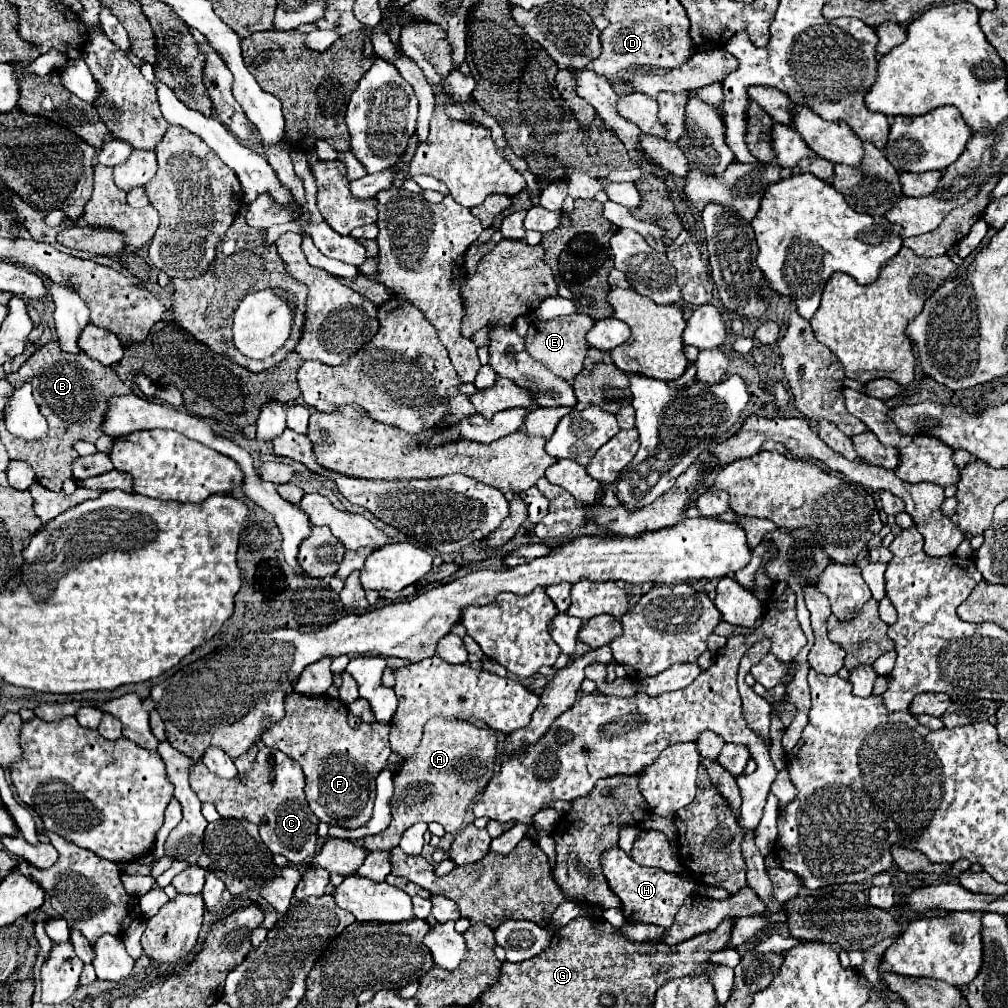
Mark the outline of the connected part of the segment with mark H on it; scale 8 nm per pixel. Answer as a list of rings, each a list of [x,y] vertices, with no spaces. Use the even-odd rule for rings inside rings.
[[[611,848],[603,852],[601,856],[601,866],[603,874],[611,886],[611,890],[621,898],[623,902],[623,914],[627,922],[649,922],[649,924],[659,924],[669,928],[675,920],[677,910],[685,902],[685,898],[693,892],[695,882],[679,876],[665,872],[661,868],[643,868],[633,862],[631,856],[627,856],[621,848]]]

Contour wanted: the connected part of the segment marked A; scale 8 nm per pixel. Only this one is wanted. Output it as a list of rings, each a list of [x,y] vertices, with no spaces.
[[[431,718],[423,730],[423,740],[415,758],[405,760],[395,772],[393,822],[377,836],[365,838],[369,850],[391,850],[401,834],[415,822],[439,822],[445,832],[459,832],[469,802],[489,784],[497,760],[497,734],[469,722]]]

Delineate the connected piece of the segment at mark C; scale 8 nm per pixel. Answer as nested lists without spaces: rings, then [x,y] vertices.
[[[261,748],[249,774],[237,774],[231,780],[211,774],[201,762],[191,768],[191,788],[201,802],[215,804],[223,818],[239,818],[259,826],[261,838],[273,854],[285,856],[291,864],[301,864],[315,852],[319,820],[305,798],[305,774],[299,762],[273,748]]]

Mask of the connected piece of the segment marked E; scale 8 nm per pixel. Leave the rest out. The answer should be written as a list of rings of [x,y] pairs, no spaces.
[[[573,314],[573,316],[563,316],[545,322],[535,320],[531,322],[529,332],[525,336],[525,350],[533,360],[543,362],[555,376],[563,378],[565,382],[573,382],[583,368],[583,358],[587,352],[585,334],[593,328],[593,324],[595,320],[587,314]]]

